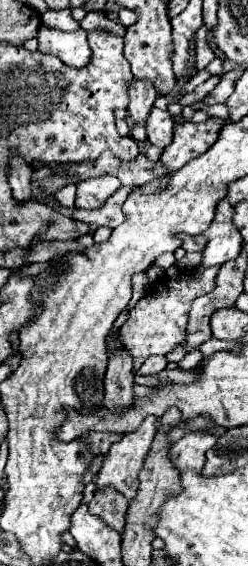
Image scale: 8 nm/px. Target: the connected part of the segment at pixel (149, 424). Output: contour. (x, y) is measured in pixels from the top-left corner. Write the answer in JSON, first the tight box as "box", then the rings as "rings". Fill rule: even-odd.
{"box":[95,417,155,499],"rings":[[[145,417],[143,425],[139,425],[137,431],[123,435],[121,441],[111,445],[95,481],[97,489],[113,487],[127,499],[135,497],[139,485],[137,475],[155,437],[155,423],[155,417]]]}

